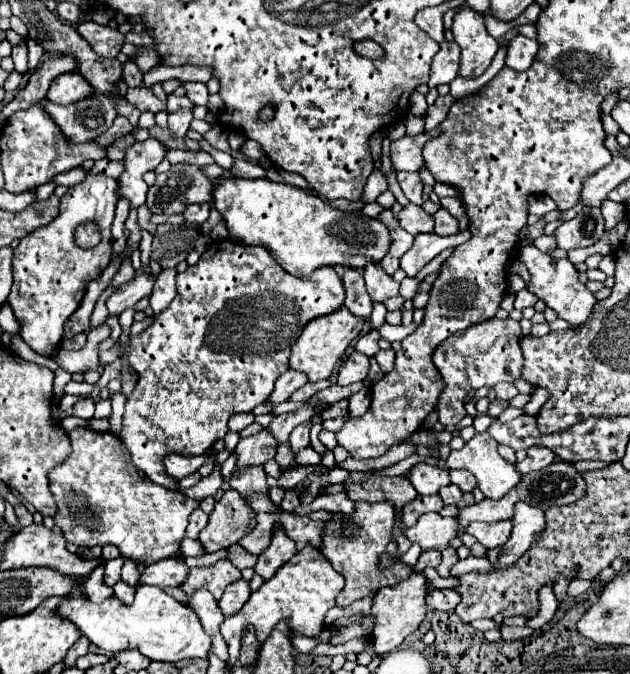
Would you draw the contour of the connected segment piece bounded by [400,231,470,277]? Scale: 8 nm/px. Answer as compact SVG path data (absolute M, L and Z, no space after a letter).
M468 231L440 237L436 233L418 233L414 237L414 245L408 249L408 253L402 255L400 267L406 271L408 277L414 277L428 261L432 261L436 255L440 255L444 249L456 247L468 239Z

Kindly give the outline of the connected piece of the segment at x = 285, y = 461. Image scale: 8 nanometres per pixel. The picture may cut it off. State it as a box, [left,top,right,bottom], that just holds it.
[276,443,294,469]

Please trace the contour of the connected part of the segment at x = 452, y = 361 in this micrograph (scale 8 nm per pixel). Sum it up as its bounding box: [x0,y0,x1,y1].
[432,317,524,427]

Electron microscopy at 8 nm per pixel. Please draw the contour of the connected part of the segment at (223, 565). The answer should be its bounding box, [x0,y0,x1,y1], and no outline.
[182,559,240,601]

